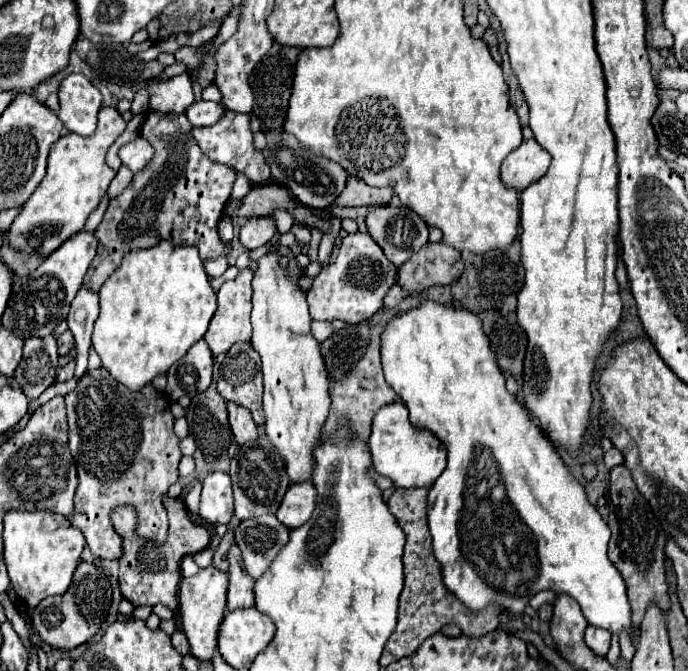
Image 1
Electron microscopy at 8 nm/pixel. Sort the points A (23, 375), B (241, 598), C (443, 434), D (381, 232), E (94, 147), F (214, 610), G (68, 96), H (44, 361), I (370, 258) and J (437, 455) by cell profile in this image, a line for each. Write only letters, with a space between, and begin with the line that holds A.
A H
B
C
D
E
F
G
I
J

